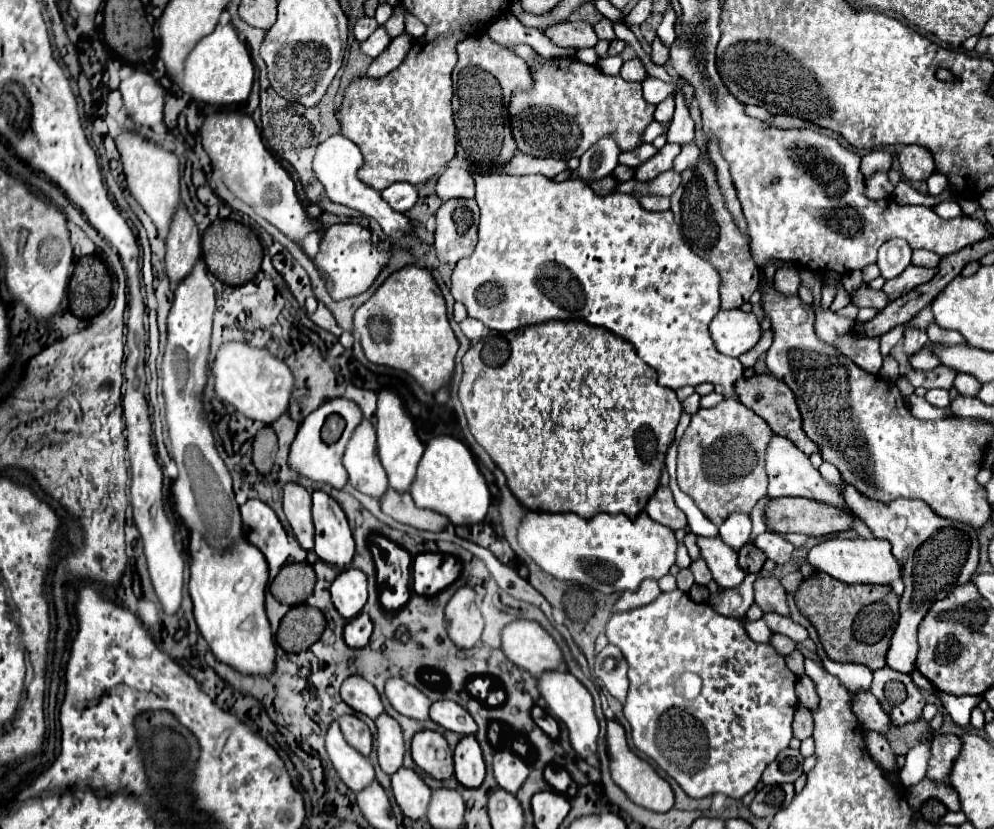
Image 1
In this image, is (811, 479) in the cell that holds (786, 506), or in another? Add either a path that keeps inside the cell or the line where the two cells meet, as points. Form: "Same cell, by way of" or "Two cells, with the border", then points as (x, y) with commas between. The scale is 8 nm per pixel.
Two cells, with the border (770, 498), (800, 497), (804, 498), (804, 500), (813, 500), (818, 504), (825, 504), (828, 508), (832, 508), (833, 511), (843, 512), (850, 518)

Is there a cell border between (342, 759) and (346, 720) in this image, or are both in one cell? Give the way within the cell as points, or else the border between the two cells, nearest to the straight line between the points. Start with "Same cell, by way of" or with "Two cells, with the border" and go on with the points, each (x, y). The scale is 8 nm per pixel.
Two cells, with the border (337, 722), (345, 741), (353, 749), (359, 751), (361, 755), (369, 758)

